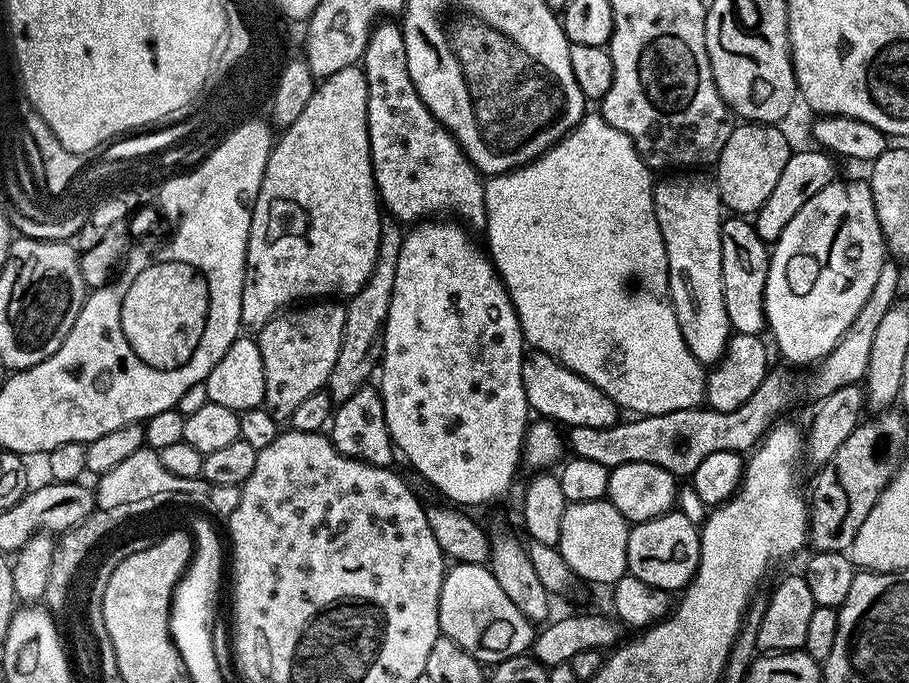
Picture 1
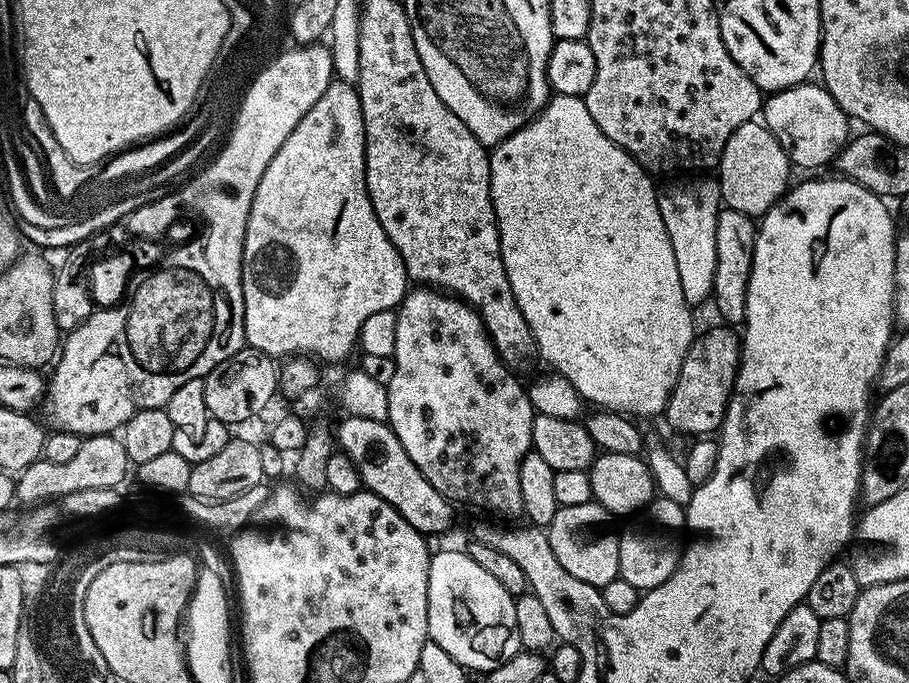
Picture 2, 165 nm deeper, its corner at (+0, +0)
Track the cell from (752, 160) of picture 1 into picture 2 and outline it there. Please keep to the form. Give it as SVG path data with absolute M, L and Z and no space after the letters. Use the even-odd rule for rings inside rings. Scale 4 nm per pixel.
M751 120L734 134L730 134L730 142L722 150L722 158L718 165L718 183L720 199L725 205L753 218L763 218L770 209L784 197L790 187L788 175L794 172L788 155L782 150L778 138L770 134L763 122Z

